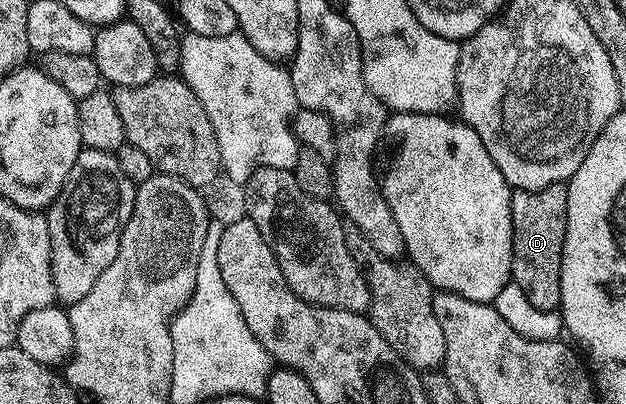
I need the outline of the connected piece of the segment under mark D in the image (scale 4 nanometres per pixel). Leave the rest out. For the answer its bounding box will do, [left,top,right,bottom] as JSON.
[511,182,569,310]

